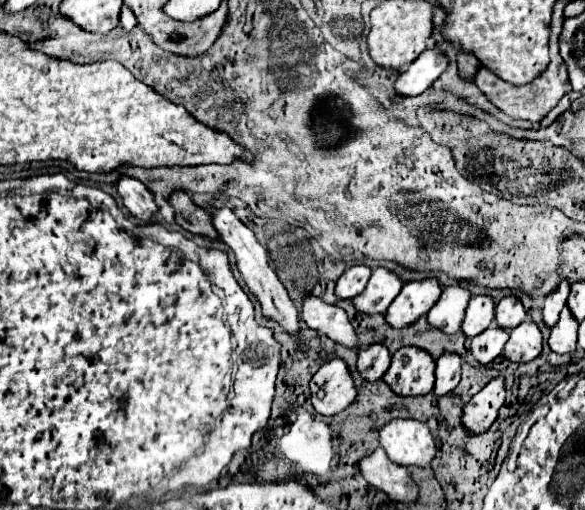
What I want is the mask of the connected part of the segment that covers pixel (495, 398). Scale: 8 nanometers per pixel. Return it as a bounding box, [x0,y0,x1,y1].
[462,375,506,433]

